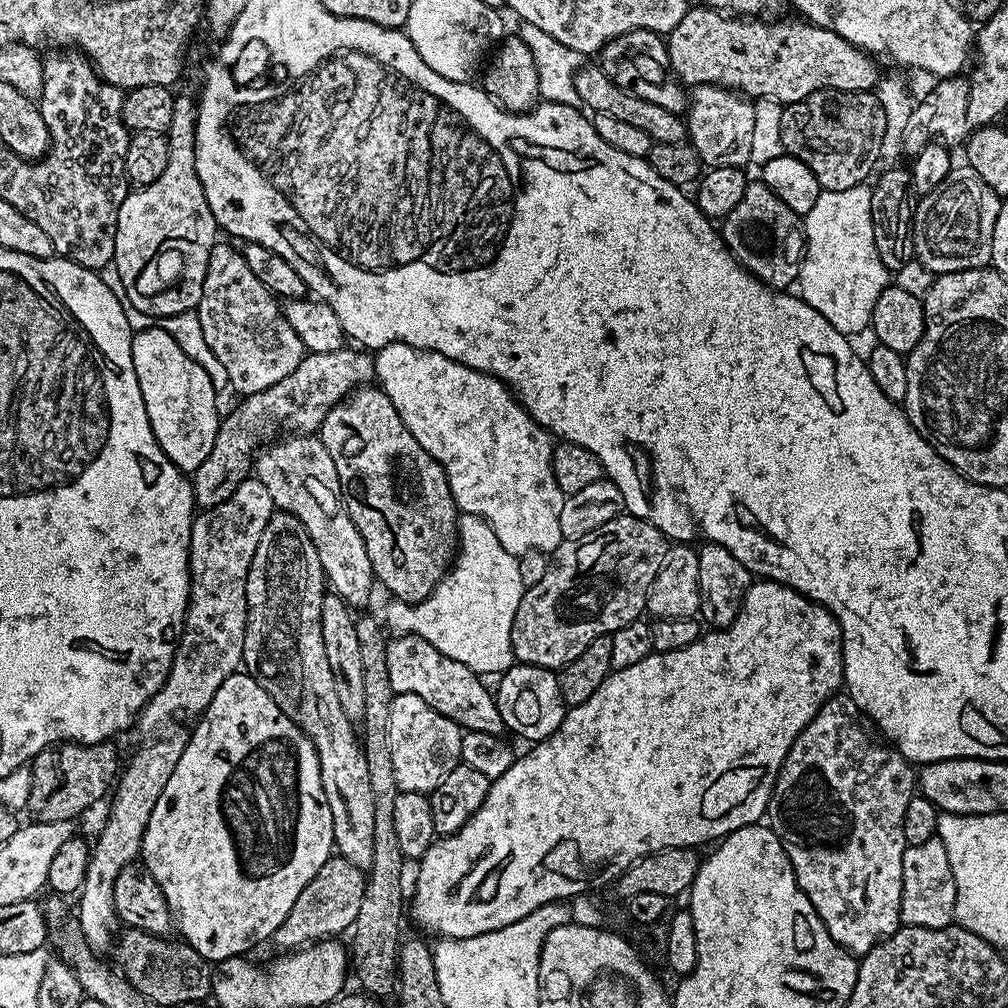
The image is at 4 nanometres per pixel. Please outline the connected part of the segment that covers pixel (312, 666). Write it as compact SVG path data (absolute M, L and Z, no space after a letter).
M279 510L272 513L270 522L266 522L266 530L262 530L262 539L258 542L258 550L254 550L254 562L250 562L250 570L246 578L246 602L248 603L248 621L244 627L244 658L243 667L248 675L254 677L258 682L258 686L262 686L266 690L266 694L270 694L270 698L274 698L274 702L286 713L286 715L298 725L306 735L310 738L310 742L314 746L314 750L318 754L318 766L322 770L322 790L326 790L326 802L330 802L330 818L334 822L334 838L332 839L335 851L339 855L344 856L351 862L353 868L371 869L372 859L374 858L374 794L370 791L370 770L366 770L366 758L364 757L364 746L361 737L358 735L357 725L350 718L346 718L346 713L342 710L341 703L338 702L338 693L334 690L334 674L330 674L330 662L326 658L326 646L322 646L322 602L326 595L326 581L324 579L324 571L322 570L322 562L318 558L318 550L314 546L314 542L310 538L310 534L306 530L306 526L302 526L302 522L294 514L289 512L281 512Z

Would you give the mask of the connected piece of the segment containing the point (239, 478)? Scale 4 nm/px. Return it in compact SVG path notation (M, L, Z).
M351 347L330 350L330 354L308 352L302 362L298 362L298 366L294 366L294 370L282 378L282 382L274 382L274 386L261 392L247 393L241 399L244 401L229 416L221 419L220 429L214 438L214 450L206 454L206 462L202 462L202 466L198 466L190 476L197 509L213 508L226 502L226 498L238 490L241 482L249 479L254 468L260 428L267 424L285 424L288 430L296 434L319 433L326 414L330 414L334 406L347 400L357 388L373 383L375 359L367 351Z

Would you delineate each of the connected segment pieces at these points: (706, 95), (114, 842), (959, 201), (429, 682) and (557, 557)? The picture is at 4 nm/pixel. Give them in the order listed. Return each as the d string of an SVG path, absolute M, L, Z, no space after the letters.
M698 84L691 89L686 109L688 140L708 168L744 168L752 159L750 145L754 138L754 103L749 97L717 84Z
M187 731L171 732L164 734L169 736L161 735L159 738L149 739L152 741L142 745L125 768L123 765L110 796L112 805L108 808L108 817L100 828L100 837L97 838L96 844L94 840L88 854L86 878L78 893L80 899L78 930L84 935L84 941L97 954L104 954L107 948L109 951L118 935L118 921L114 910L114 878L118 878L118 874L127 864L137 863L142 838L146 834L146 822L150 822L154 802L162 798L162 790L166 782L170 782L170 774L174 766L178 766L178 758L182 758L182 750L188 744Z
M961 166L946 174L934 190L923 193L914 208L912 241L916 247L915 259L932 274L957 272L971 268L987 268L992 262L994 246L994 222L998 222L998 210L1002 198L974 169Z
M400 634L389 639L386 666L393 693L418 694L418 698L422 698L422 702L427 702L429 706L434 706L438 714L446 714L446 718L469 732L499 736L505 731L495 695L490 688L488 692L487 686L480 681L483 679L462 666L462 662L454 662L454 658L434 650L430 642L411 634Z
M627 514L614 517L606 526L577 540L561 540L550 553L546 574L534 586L525 588L522 602L518 602L512 627L513 657L522 664L559 670L574 662L594 638L611 636L622 626L641 619L650 582L654 582L669 547L668 537L650 522Z

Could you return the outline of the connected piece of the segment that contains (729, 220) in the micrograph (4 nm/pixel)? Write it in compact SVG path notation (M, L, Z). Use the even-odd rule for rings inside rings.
M749 182L738 206L723 217L722 239L732 257L767 287L788 290L797 283L805 250L804 225L801 216L794 214L770 186Z

